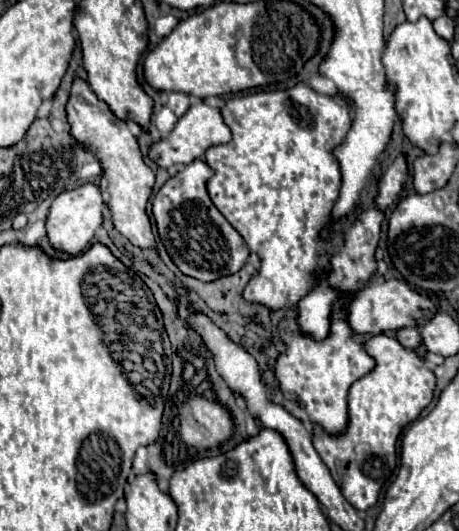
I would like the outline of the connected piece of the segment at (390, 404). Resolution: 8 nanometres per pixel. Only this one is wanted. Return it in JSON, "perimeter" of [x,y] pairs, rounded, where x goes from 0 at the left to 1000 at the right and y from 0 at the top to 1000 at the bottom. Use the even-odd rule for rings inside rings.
{"perimeter":[[[817,631],[800,638],[795,657],[821,687],[760,733],[756,812],[739,823],[686,812],[682,823],[682,838],[743,917],[747,936],[778,962],[800,962],[826,944],[834,913],[856,898],[865,879],[865,827],[878,804],[913,785],[948,736],[948,706],[926,687],[926,676],[908,661],[878,653],[861,635]]]}

